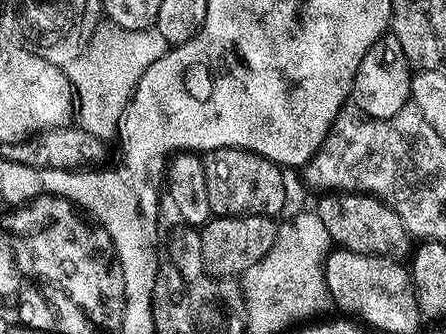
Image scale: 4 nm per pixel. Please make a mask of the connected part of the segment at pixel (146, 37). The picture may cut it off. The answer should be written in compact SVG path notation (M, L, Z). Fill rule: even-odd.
M110 24L100 25L88 40L81 56L77 56L77 60L65 68L75 92L79 129L104 140L114 139L119 133L119 121L131 102L135 86L141 76L145 76L149 64L161 60L168 49L165 36L161 36L157 29L130 30Z

